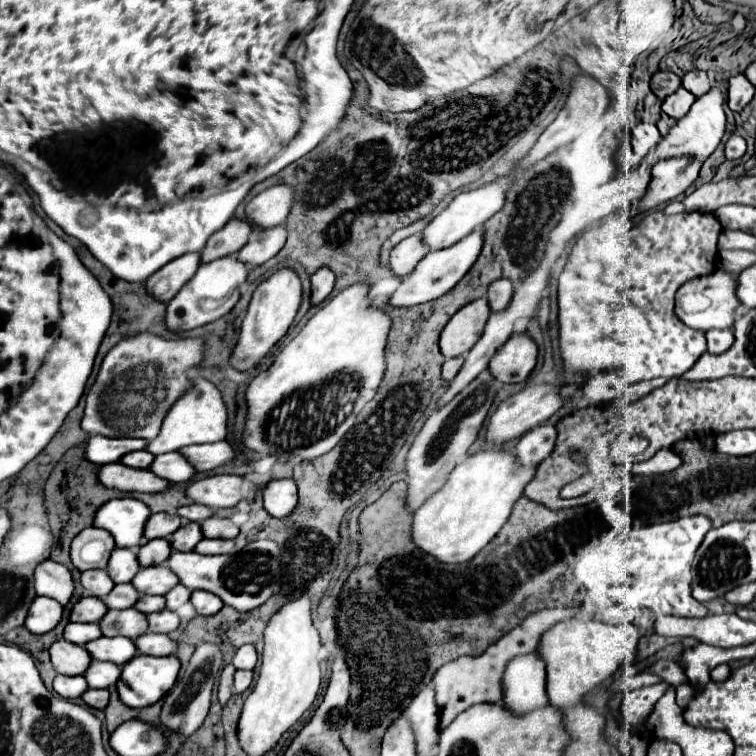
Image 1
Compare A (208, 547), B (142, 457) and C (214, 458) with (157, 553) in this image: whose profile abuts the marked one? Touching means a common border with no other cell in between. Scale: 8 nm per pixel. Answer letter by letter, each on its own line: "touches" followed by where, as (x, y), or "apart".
A: apart
B: apart
C: apart

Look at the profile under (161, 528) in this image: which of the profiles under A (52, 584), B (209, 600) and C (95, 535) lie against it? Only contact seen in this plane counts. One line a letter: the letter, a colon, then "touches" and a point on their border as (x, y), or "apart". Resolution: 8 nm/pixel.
A: apart
B: apart
C: apart

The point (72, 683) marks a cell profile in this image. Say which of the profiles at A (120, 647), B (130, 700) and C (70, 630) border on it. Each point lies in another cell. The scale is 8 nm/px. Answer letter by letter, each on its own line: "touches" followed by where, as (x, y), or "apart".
A: apart
B: apart
C: apart

